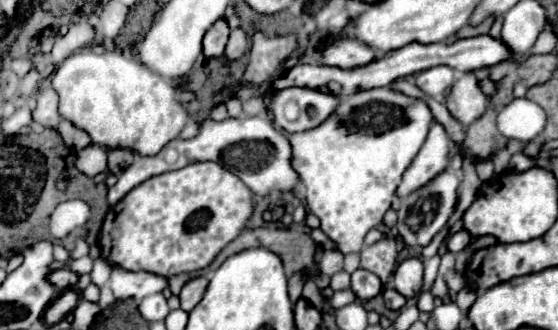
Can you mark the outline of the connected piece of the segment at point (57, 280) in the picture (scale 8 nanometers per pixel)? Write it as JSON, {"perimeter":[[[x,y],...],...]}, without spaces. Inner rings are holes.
{"perimeter":[[[58,269],[58,271],[48,273],[48,281],[52,281],[52,285],[56,285],[56,289],[68,289],[68,287],[76,287],[78,275],[68,269]]]}

